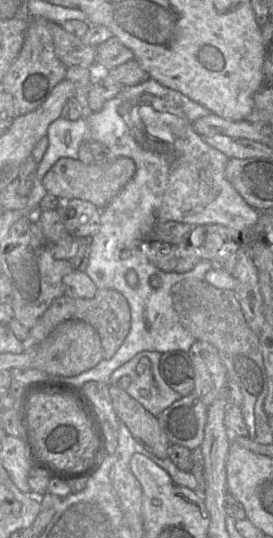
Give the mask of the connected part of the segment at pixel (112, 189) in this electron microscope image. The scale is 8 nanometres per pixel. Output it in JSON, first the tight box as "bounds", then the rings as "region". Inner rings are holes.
{"bounds":[42,157,135,210],"region":[[[128,157],[93,164],[85,164],[79,159],[61,158],[46,173],[42,185],[48,193],[60,200],[82,199],[102,210],[133,178],[135,171],[135,162]]]}

